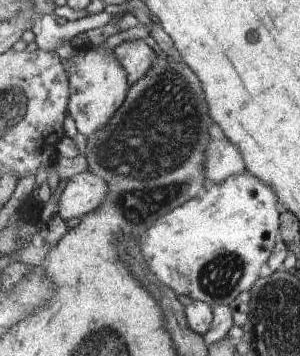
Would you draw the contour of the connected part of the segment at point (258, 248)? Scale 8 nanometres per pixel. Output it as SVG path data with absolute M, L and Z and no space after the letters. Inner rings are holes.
M247 170L243 174L230 176L222 183L213 184L203 194L195 197L193 200L187 201L183 206L176 208L173 212L163 216L163 218L156 220L155 226L147 232L145 240L141 238L139 245L143 259L149 266L149 270L156 274L156 277L163 283L164 288L171 288L175 293L185 294L195 301L206 302L212 307L230 305L243 292L251 291L256 282L264 275L263 268L267 266L268 260L271 258L272 252L281 237L282 214L283 211L279 202L278 192L268 182L261 180L258 176Z

